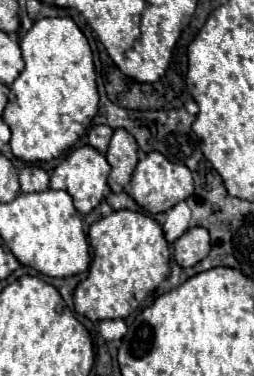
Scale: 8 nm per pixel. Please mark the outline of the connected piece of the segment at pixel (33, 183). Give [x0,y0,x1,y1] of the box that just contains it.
[20,165,48,193]

